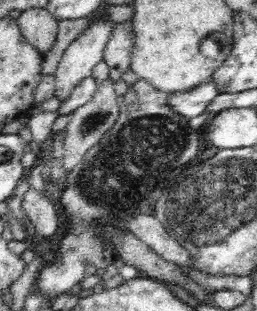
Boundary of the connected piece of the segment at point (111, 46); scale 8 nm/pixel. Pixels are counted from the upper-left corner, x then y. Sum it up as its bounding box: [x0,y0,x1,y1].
[104,21,135,82]

